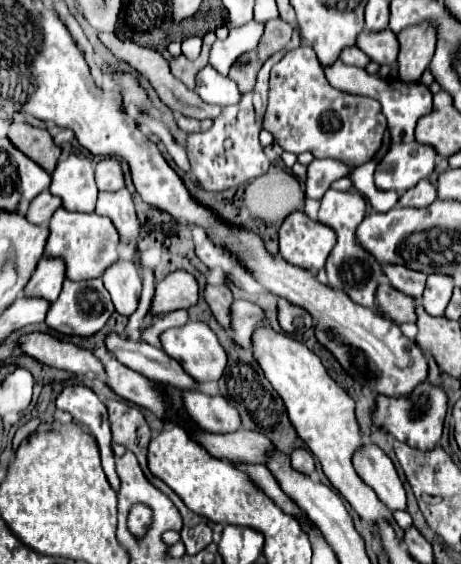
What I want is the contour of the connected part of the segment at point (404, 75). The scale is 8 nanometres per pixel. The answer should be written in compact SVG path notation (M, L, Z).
M429 23L403 29L399 35L399 81L419 81L435 53L435 29Z

